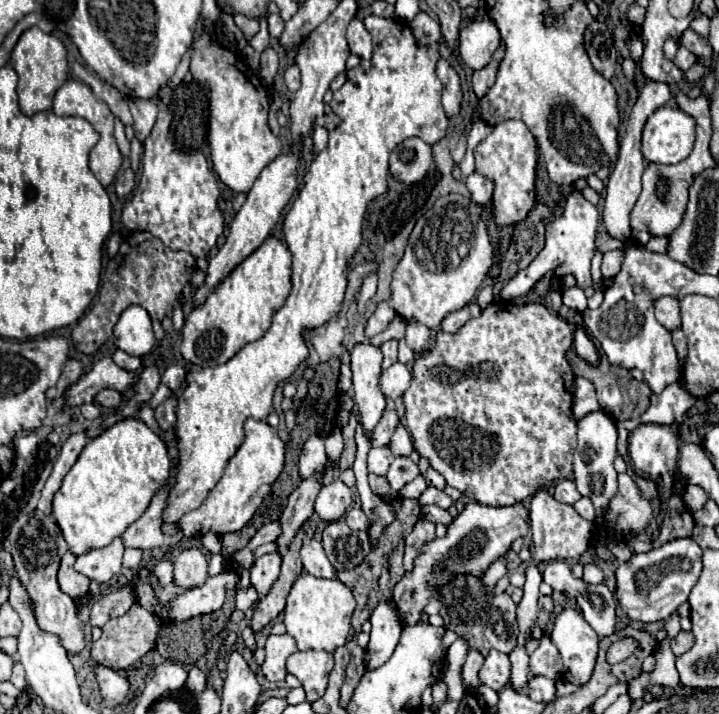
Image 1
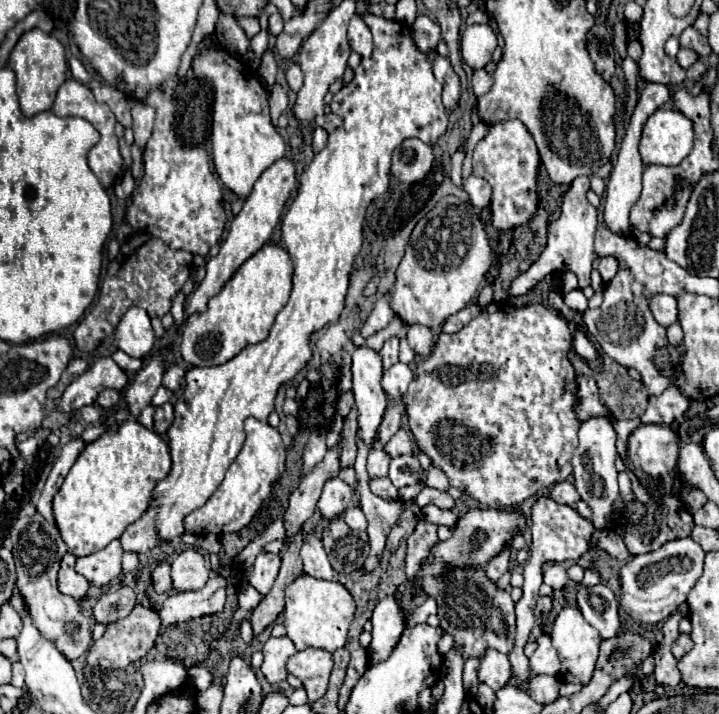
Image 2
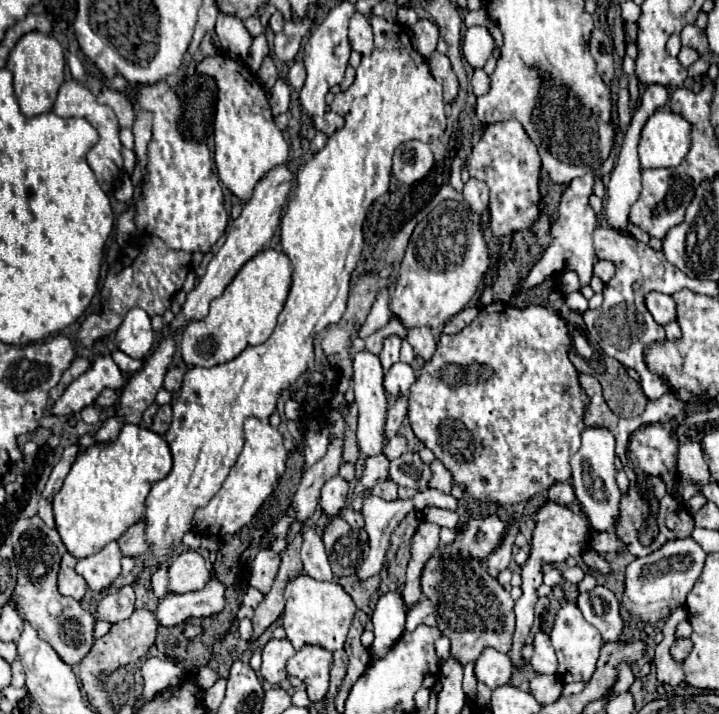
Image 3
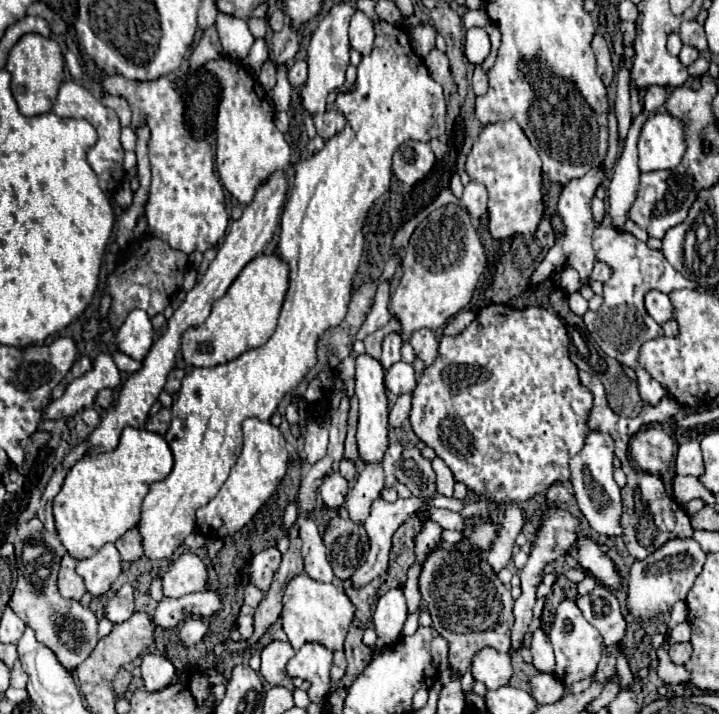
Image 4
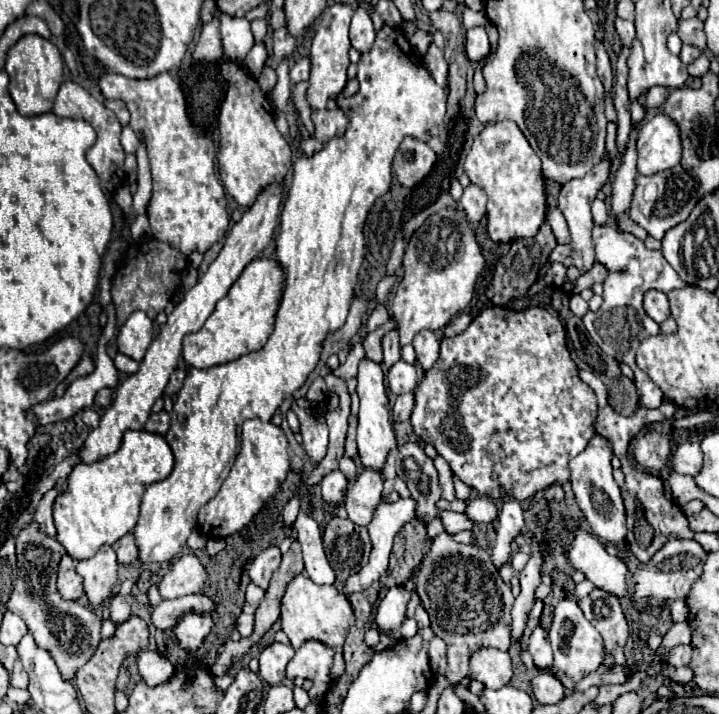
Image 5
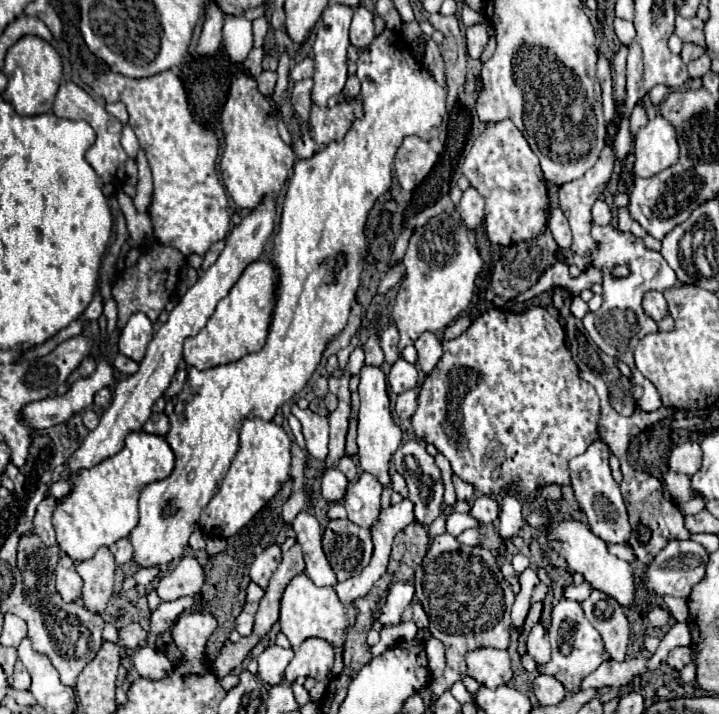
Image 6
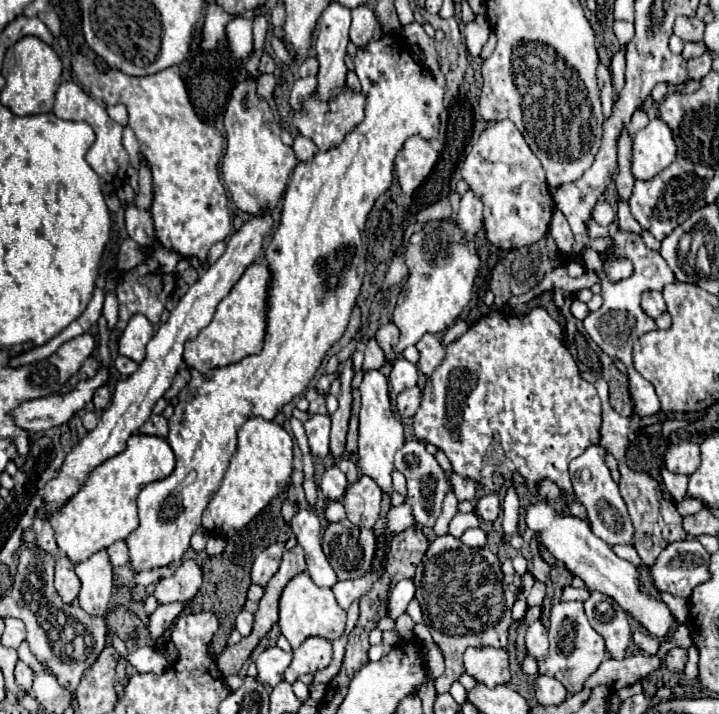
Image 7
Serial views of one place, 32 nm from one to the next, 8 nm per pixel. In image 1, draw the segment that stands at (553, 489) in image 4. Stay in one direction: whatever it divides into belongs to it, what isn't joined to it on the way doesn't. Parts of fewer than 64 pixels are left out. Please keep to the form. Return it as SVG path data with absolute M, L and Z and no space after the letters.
M560 480L554 484L554 498L566 504L574 504L576 500L580 500L580 492L576 490L574 480Z

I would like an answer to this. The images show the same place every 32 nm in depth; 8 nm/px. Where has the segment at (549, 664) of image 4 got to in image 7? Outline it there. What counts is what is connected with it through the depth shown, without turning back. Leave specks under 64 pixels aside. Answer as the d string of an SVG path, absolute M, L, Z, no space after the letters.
M542 622L530 624L528 634L526 634L526 646L528 646L530 656L534 656L536 660L544 660L544 656L548 654L548 634Z

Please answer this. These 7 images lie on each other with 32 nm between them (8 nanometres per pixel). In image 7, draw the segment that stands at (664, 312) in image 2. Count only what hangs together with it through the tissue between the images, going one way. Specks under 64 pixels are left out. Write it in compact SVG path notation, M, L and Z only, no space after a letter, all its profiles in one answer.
M644 292L642 296L642 308L650 318L660 318L662 312L666 312L666 302L662 298L662 292Z

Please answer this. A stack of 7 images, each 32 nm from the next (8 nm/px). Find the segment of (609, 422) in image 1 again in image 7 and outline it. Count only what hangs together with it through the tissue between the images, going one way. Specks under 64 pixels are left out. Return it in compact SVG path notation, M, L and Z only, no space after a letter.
M592 444L584 454L580 454L578 458L574 458L570 462L570 478L572 478L574 494L576 494L578 502L586 508L590 528L598 538L602 538L610 546L614 546L614 544L632 544L634 528L632 528L626 504L620 496L618 484L612 480L604 458L606 458L606 450L600 444Z

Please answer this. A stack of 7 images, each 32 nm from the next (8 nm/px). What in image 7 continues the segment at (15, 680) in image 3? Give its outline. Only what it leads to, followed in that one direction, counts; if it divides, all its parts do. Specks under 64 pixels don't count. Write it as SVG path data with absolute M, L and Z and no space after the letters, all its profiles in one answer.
M18 662L18 664L16 664L16 672L14 672L14 676L16 676L16 684L18 684L22 690L30 692L34 674L32 674L32 670L30 670L24 662Z

